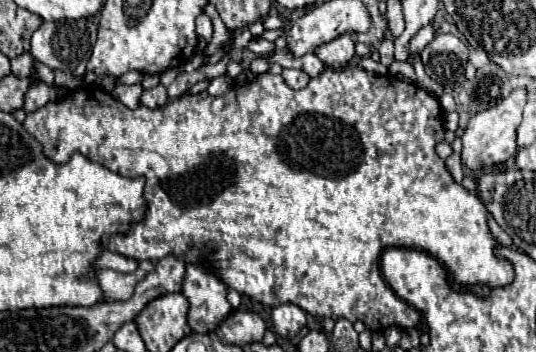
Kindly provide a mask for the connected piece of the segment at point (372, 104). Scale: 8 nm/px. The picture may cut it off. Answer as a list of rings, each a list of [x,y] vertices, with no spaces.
[[[348,66],[348,68],[344,68],[344,70],[326,68],[318,78],[312,78],[310,84],[308,84],[306,88],[302,88],[302,90],[292,90],[292,88],[282,80],[282,76],[274,76],[274,74],[270,74],[270,72],[264,72],[264,74],[260,74],[254,82],[244,84],[244,86],[240,86],[240,88],[234,86],[234,88],[232,88],[230,92],[226,92],[224,96],[206,96],[206,98],[202,98],[200,94],[184,94],[184,96],[180,96],[180,98],[170,100],[166,106],[160,106],[160,108],[154,108],[154,110],[152,110],[152,108],[146,108],[146,106],[138,106],[138,108],[130,110],[130,108],[126,108],[122,102],[118,102],[116,98],[112,98],[108,92],[104,92],[104,90],[100,90],[100,88],[78,88],[78,90],[72,90],[66,98],[56,100],[56,102],[48,102],[44,108],[26,114],[26,120],[22,122],[22,126],[24,126],[24,130],[26,130],[30,136],[34,136],[34,138],[40,142],[44,156],[46,156],[48,160],[52,160],[54,164],[66,164],[74,152],[80,152],[80,154],[84,154],[90,162],[98,162],[98,164],[102,164],[104,168],[108,168],[108,170],[112,170],[112,172],[116,172],[116,174],[122,174],[122,176],[128,176],[128,178],[138,178],[138,176],[142,176],[142,178],[146,180],[146,186],[144,186],[144,200],[146,200],[144,218],[142,218],[140,222],[132,222],[130,228],[128,228],[128,232],[124,232],[124,234],[112,234],[112,236],[104,242],[104,248],[106,248],[106,250],[118,252],[118,254],[128,256],[128,258],[134,258],[136,262],[142,262],[142,260],[156,262],[156,260],[160,260],[160,258],[164,258],[164,256],[168,256],[168,254],[172,254],[172,252],[184,252],[184,260],[188,260],[188,262],[204,262],[204,260],[210,260],[210,262],[214,264],[214,268],[216,268],[216,274],[218,274],[230,288],[234,288],[236,292],[246,294],[246,296],[250,296],[252,300],[256,300],[256,302],[260,302],[260,304],[266,304],[266,306],[280,306],[280,304],[290,302],[290,304],[300,306],[304,312],[308,312],[308,314],[312,314],[312,316],[316,316],[316,318],[332,318],[332,320],[346,318],[346,320],[350,320],[350,322],[362,320],[362,322],[366,324],[366,328],[368,328],[368,330],[374,330],[374,332],[386,330],[386,328],[390,328],[390,326],[398,326],[398,328],[402,328],[402,330],[416,328],[416,326],[420,324],[420,312],[418,312],[414,306],[410,306],[408,302],[400,300],[400,298],[392,292],[392,288],[386,284],[386,280],[382,278],[378,258],[380,258],[382,252],[386,250],[386,244],[384,244],[384,240],[382,240],[384,236],[390,236],[390,248],[396,246],[396,248],[414,248],[414,250],[424,250],[424,252],[428,252],[432,258],[436,258],[440,264],[444,264],[444,268],[448,270],[448,276],[450,276],[450,280],[454,280],[454,284],[460,284],[460,286],[488,284],[490,288],[502,288],[502,286],[508,286],[508,284],[514,280],[514,266],[512,266],[512,262],[510,262],[508,258],[498,258],[498,256],[496,256],[498,240],[492,236],[492,232],[490,232],[490,228],[488,228],[488,210],[486,210],[486,206],[482,204],[482,200],[480,200],[478,196],[470,194],[468,190],[464,190],[460,184],[456,184],[456,182],[452,180],[452,176],[448,174],[444,162],[442,162],[442,160],[438,158],[438,154],[434,152],[436,142],[440,142],[440,140],[444,138],[442,108],[440,108],[438,100],[436,100],[432,94],[428,94],[424,88],[414,86],[414,84],[404,82],[404,80],[400,80],[400,78],[394,78],[394,76],[376,76],[376,74],[368,74],[368,72],[360,70],[358,66]]]

